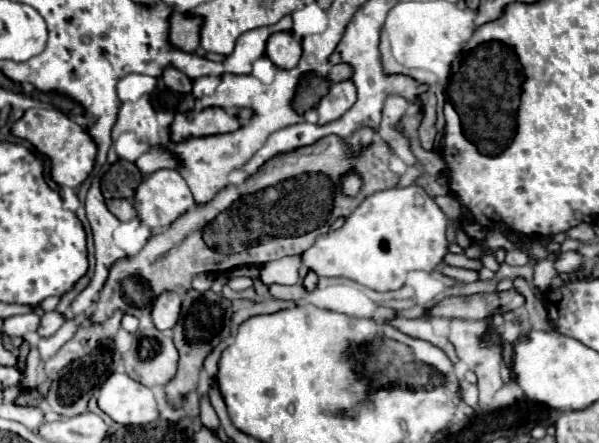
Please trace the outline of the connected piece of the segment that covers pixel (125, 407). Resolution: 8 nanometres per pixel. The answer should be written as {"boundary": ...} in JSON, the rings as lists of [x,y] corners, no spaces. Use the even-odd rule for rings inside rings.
{"boundary":[[[113,372],[99,388],[97,404],[113,422],[125,426],[141,426],[157,420],[157,402],[151,388],[137,384],[127,374]]]}

